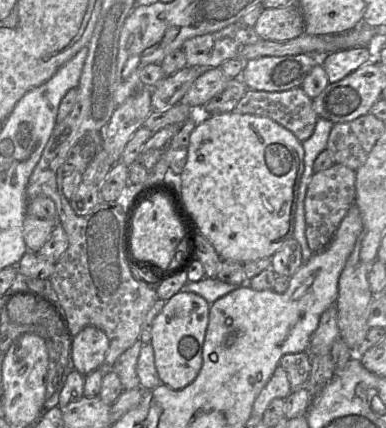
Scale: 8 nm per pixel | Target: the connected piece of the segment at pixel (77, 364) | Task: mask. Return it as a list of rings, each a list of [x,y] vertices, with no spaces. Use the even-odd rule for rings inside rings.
[[[95,326],[84,327],[71,341],[72,369],[86,376],[98,370],[109,350],[107,335]]]

